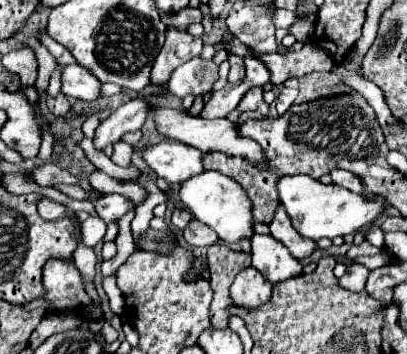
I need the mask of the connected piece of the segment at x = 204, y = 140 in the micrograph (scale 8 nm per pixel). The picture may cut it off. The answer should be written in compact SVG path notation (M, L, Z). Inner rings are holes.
M151 106L149 114L153 114L153 120L157 124L157 132L171 138L171 140L177 140L177 142L183 142L183 144L189 144L201 152L225 152L229 156L243 156L245 160L253 162L253 166L257 166L259 170L267 170L269 168L269 162L265 158L265 152L261 150L261 146L257 142L253 142L251 138L245 138L239 134L237 126L233 126L231 120L227 118L215 118L215 120L207 120L207 118L201 118L201 116L191 116L189 112L181 112L181 110L171 110L171 108L161 108L161 106Z

